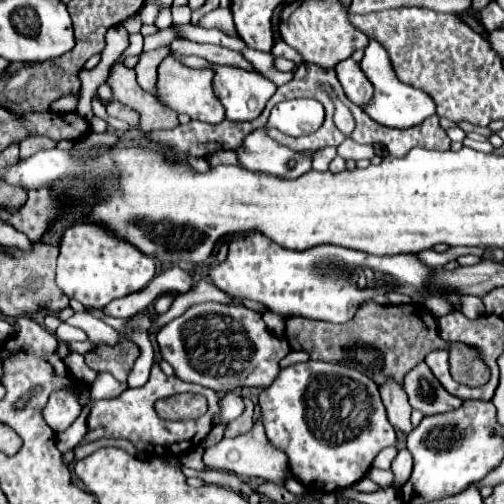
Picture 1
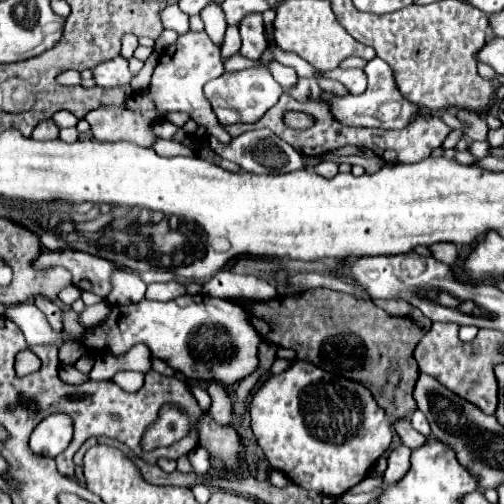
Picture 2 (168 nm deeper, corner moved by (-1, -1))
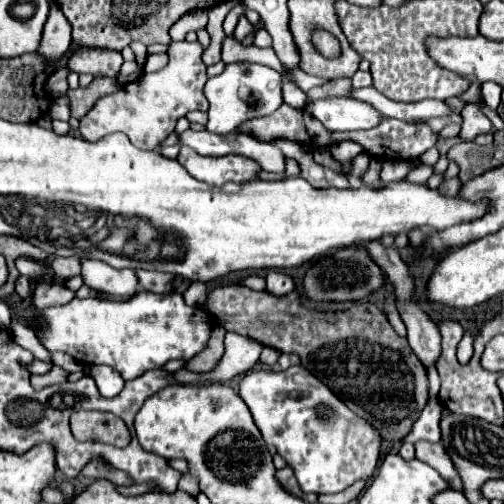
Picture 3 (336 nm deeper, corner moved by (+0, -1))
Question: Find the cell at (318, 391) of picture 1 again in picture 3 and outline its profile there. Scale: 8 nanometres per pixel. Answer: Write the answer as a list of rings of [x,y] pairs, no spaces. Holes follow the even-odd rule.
[[[290,366],[284,372],[274,370],[252,370],[240,382],[240,396],[252,412],[254,424],[258,426],[264,442],[276,446],[276,452],[294,470],[294,476],[302,492],[314,494],[336,494],[352,486],[356,480],[370,476],[376,470],[382,446],[382,434],[364,418],[354,414],[344,400],[340,400],[326,384],[322,384],[304,366]]]

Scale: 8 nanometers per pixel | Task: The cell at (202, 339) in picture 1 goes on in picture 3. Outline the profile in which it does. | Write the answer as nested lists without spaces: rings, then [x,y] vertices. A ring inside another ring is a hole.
[[[140,290],[132,300],[128,302],[110,302],[110,300],[98,300],[94,296],[80,300],[74,298],[64,306],[52,306],[42,310],[48,330],[42,334],[38,332],[36,336],[48,350],[62,350],[68,352],[76,362],[90,366],[90,364],[106,364],[122,374],[124,380],[136,380],[144,372],[162,368],[168,360],[190,360],[196,354],[200,354],[208,340],[210,332],[214,330],[210,312],[200,308],[200,306],[188,306],[178,292],[170,294],[154,294],[154,292],[144,292]]]

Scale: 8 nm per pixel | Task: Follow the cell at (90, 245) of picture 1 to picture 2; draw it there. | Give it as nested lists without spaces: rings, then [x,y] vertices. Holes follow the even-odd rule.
[[[43,250],[39,258],[33,260],[33,268],[47,269],[53,266],[63,266],[73,274],[73,284],[81,290],[107,296],[111,292],[111,274],[121,268],[109,260],[75,252],[75,250],[59,250],[59,252],[47,252]]]

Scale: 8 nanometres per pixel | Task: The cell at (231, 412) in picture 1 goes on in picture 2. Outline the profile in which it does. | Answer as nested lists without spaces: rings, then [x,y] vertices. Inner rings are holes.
[[[207,382],[207,392],[211,397],[211,406],[208,410],[212,418],[219,424],[229,424],[233,418],[233,400],[227,390],[219,382]]]

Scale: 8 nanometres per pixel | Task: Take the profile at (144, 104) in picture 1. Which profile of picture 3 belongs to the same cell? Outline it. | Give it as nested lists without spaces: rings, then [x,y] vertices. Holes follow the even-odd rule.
[[[86,48],[86,50],[76,50],[70,60],[68,60],[68,68],[72,72],[78,74],[92,74],[92,76],[108,76],[108,78],[116,78],[120,74],[120,66],[122,66],[124,58],[120,52],[114,50],[98,50],[98,48]]]

